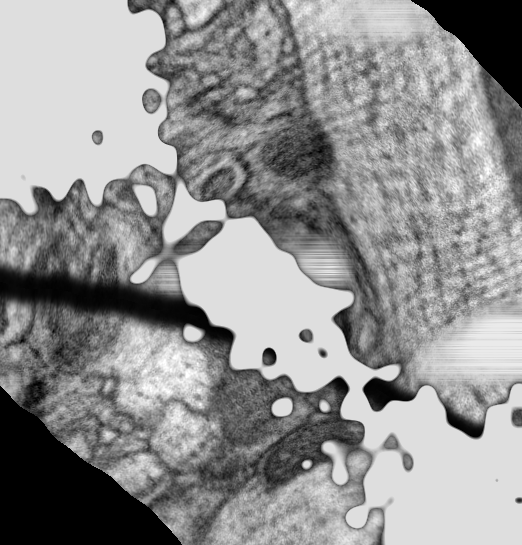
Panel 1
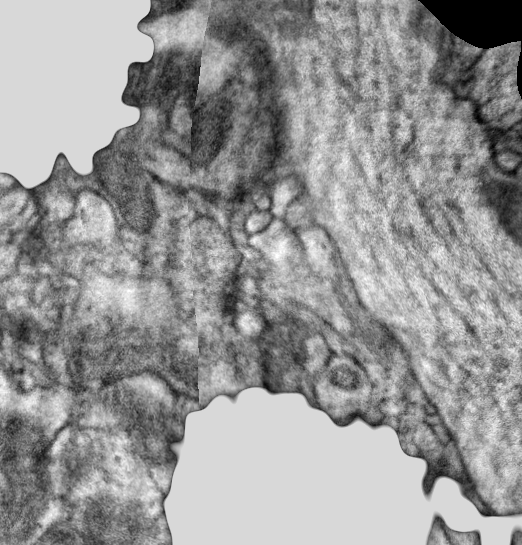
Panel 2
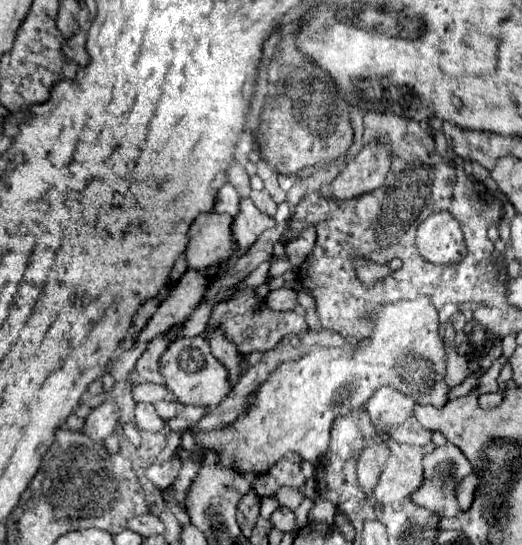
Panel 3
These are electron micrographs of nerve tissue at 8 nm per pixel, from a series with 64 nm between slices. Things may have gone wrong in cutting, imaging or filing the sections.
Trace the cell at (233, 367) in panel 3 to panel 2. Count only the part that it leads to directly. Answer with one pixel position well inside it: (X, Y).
(316, 350)

